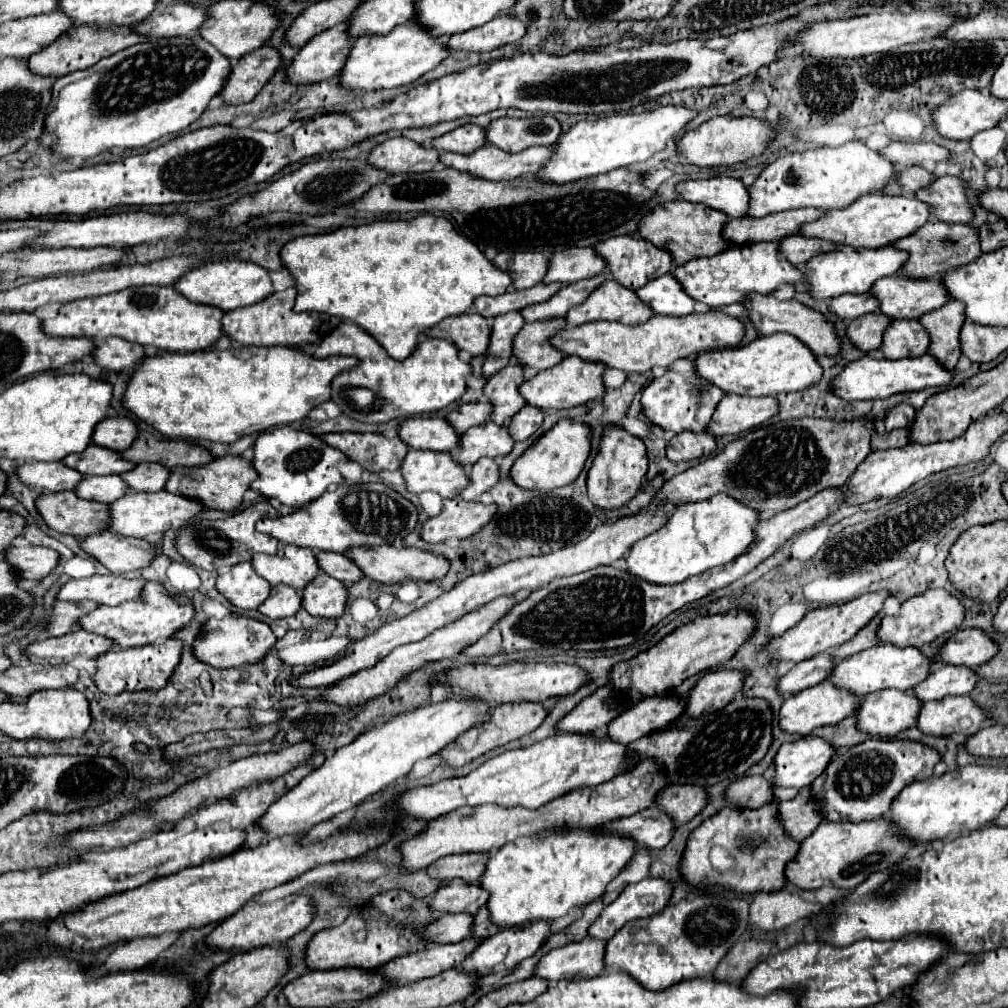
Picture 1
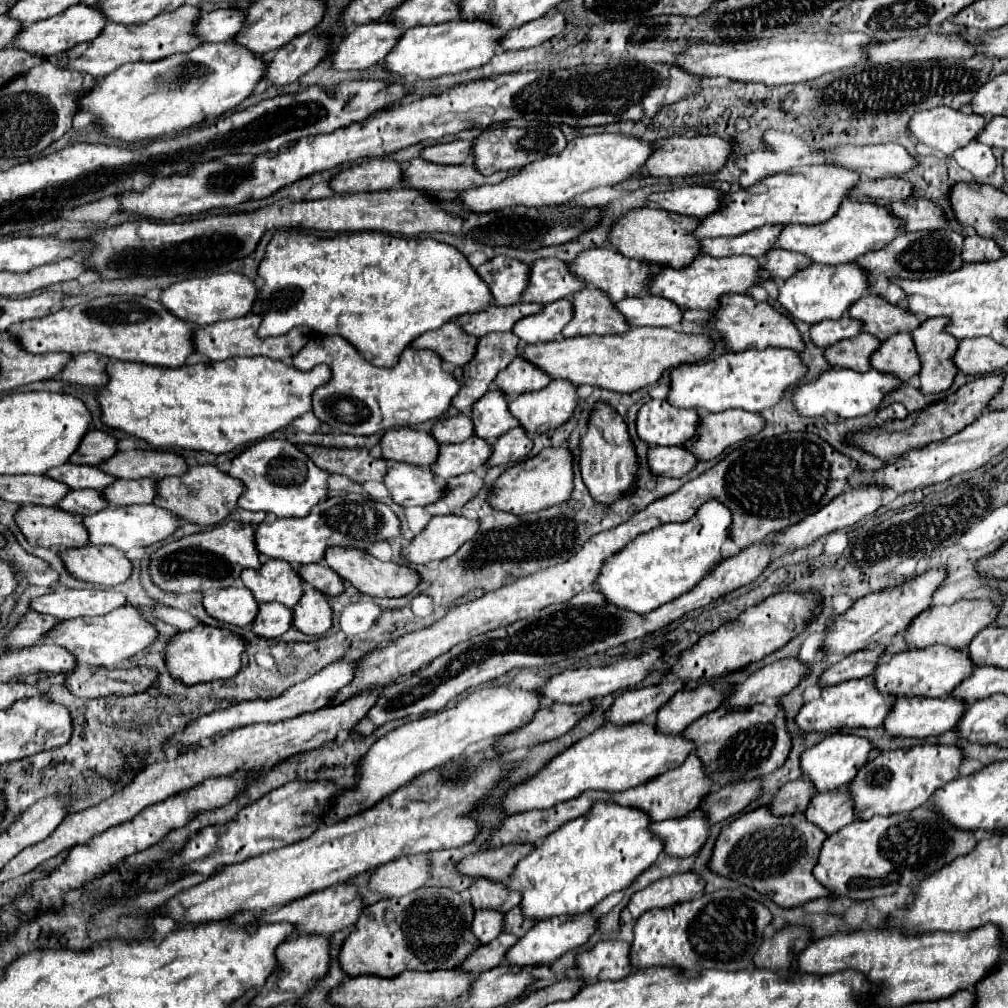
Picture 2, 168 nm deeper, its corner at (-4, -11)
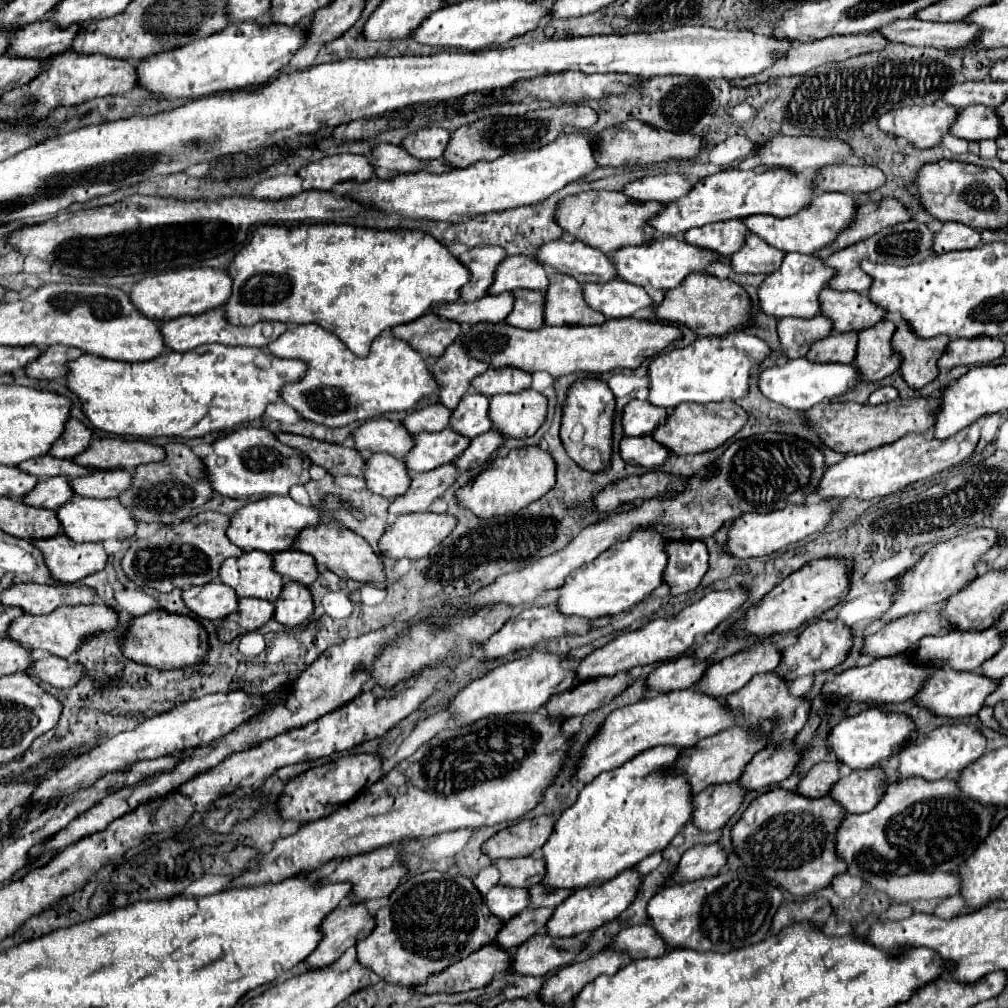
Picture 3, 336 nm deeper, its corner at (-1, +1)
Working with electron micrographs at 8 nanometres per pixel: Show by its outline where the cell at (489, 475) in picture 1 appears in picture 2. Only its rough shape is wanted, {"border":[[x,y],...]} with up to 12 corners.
{"border":[[475,472],[447,482],[445,498],[427,506],[453,514],[473,500],[485,480]]}

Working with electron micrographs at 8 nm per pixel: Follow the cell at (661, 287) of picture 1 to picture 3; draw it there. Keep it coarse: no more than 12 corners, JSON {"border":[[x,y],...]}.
{"border":[[624,280],[582,284],[582,296],[606,318],[650,308],[644,288]]}

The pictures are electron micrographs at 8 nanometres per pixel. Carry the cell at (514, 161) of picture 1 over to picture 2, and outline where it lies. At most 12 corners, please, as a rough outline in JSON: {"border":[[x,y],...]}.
{"border":[[405,164],[405,182],[423,192],[465,192],[497,184],[515,170],[483,176],[475,164]]}

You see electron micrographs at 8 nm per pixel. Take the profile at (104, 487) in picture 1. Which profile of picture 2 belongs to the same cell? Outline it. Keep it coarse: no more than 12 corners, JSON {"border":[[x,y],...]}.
{"border":[[71,490],[57,506],[91,516],[109,506],[97,490]]}

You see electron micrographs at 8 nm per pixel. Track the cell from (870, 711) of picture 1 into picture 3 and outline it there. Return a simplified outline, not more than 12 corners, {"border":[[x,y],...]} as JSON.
{"border":[[938,668],[916,694],[938,716],[978,714],[998,680]]}

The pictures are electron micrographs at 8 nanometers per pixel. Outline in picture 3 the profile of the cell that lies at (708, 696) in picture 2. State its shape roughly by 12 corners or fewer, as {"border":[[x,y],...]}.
{"border":[[770,640],[712,664],[694,688],[724,700],[752,676],[774,672]]}

